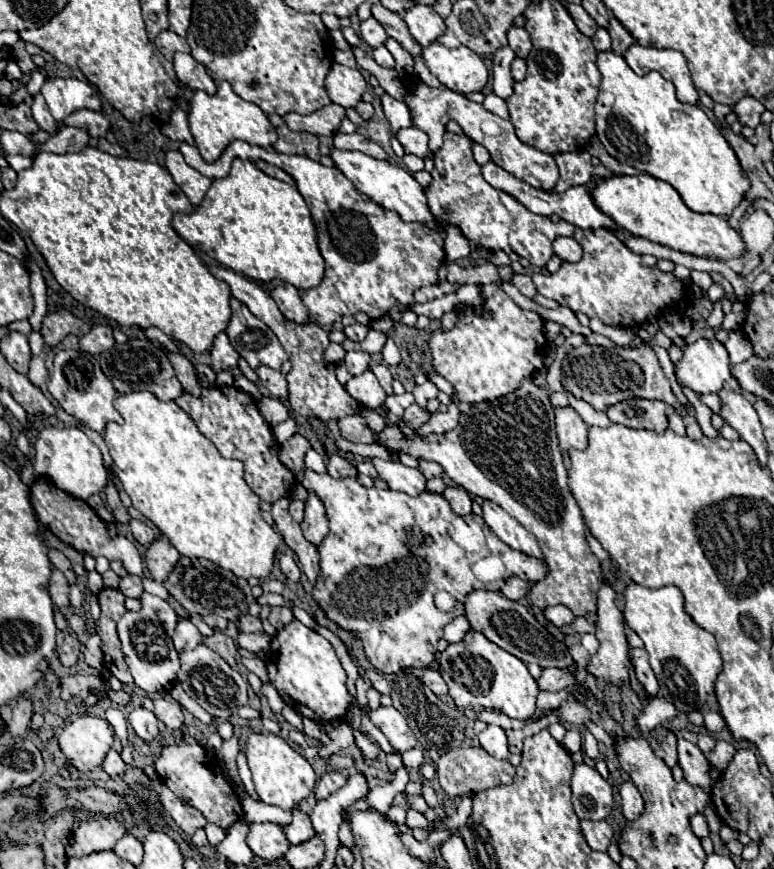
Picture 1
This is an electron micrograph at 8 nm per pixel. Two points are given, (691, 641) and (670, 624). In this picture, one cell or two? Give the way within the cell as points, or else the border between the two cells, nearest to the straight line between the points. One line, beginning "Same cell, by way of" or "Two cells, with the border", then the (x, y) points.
Same cell, by way of (689, 640)

